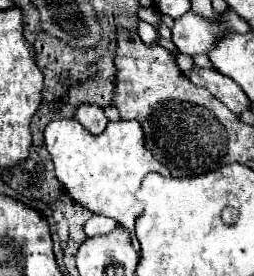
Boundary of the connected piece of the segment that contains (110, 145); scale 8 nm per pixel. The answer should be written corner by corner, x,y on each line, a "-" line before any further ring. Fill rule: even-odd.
51,120
43,132
45,148
51,154
55,176
63,184
65,194
81,208
109,216
119,226
133,232
133,220
141,212
141,202
137,200
137,190
141,180
149,172
169,174
169,170
153,158
153,154
143,144
143,130
137,120
109,122
99,134
87,134
77,120

